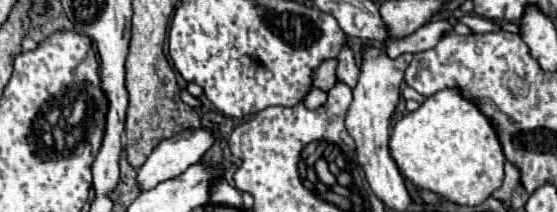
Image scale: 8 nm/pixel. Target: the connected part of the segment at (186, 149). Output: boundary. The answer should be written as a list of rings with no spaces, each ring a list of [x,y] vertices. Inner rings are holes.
[[[208,128],[182,130],[180,134],[162,140],[138,168],[136,186],[144,192],[176,174],[182,174],[188,166],[196,164],[212,144],[214,136]]]

